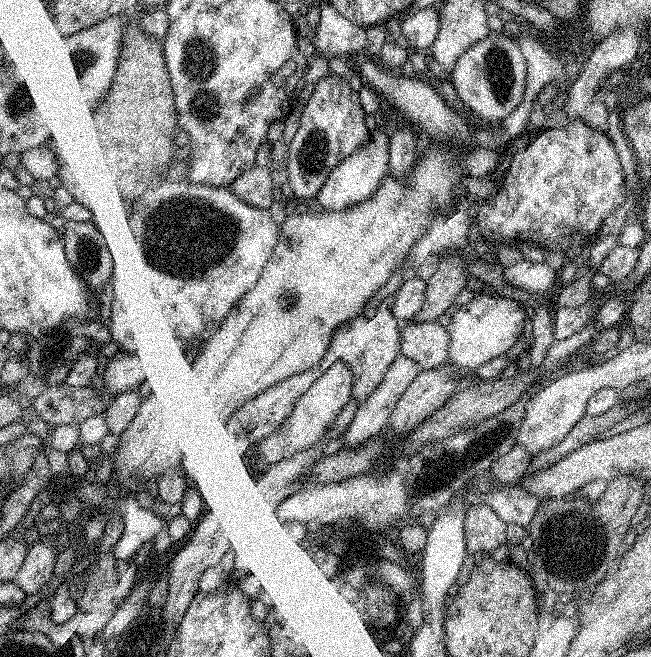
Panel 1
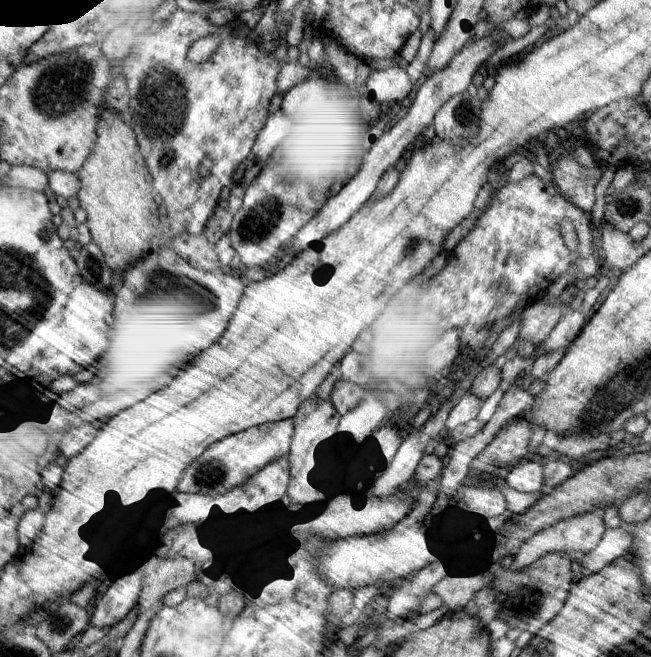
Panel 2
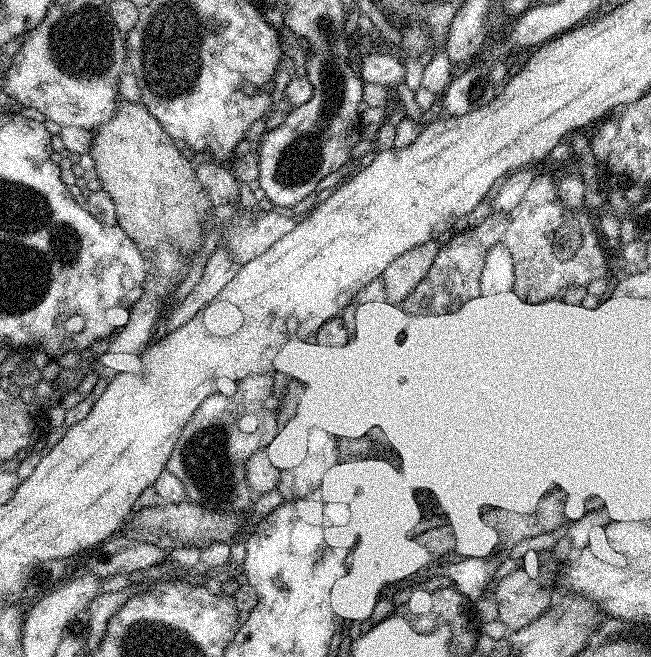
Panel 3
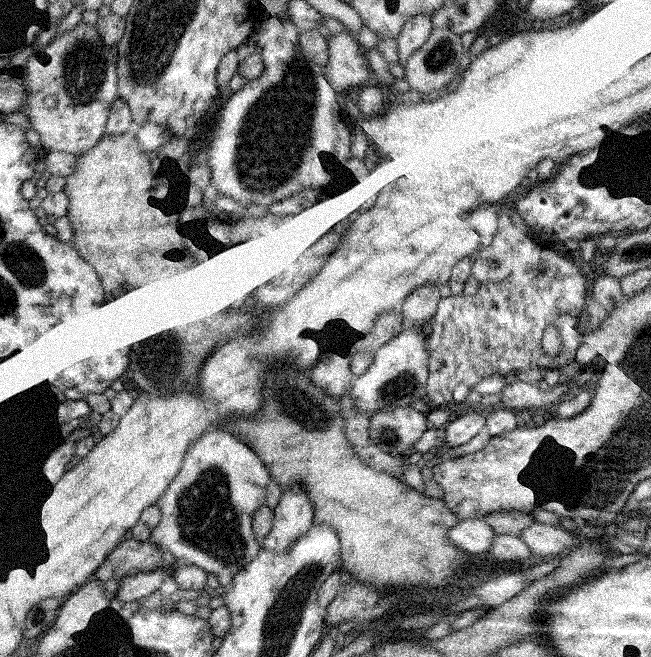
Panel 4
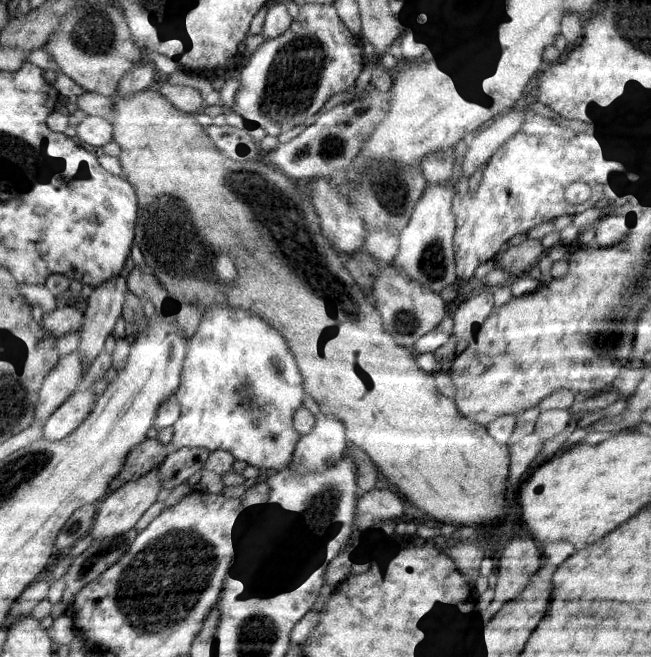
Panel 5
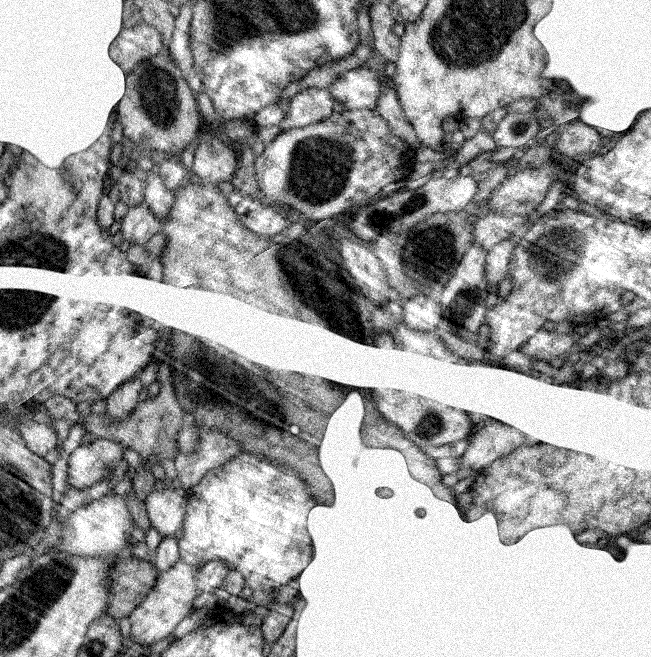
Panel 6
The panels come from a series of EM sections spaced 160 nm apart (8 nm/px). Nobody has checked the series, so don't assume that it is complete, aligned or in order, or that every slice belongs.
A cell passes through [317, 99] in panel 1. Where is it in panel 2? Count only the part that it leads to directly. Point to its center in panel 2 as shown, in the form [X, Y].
[292, 185]

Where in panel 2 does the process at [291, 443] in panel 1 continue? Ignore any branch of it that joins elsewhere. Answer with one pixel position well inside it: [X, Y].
[260, 494]

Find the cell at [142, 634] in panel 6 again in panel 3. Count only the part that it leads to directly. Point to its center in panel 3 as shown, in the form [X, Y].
[42, 632]

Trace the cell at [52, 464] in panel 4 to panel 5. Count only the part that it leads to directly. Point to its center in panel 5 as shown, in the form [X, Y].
[103, 308]

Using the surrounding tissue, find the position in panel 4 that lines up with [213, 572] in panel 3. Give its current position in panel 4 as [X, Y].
[185, 602]

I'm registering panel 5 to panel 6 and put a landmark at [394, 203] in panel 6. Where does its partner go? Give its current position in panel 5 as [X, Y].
[343, 120]

